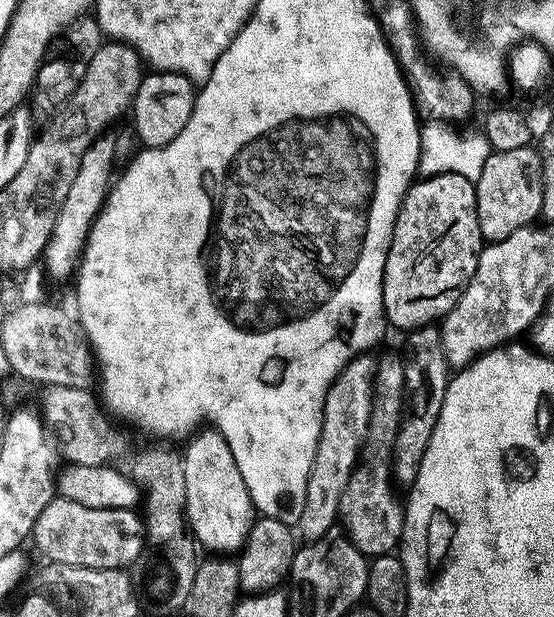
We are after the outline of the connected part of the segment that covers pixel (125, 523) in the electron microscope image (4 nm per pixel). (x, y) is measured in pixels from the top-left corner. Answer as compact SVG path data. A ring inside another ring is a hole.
M54 498L46 508L38 514L38 520L32 527L31 543L36 543L36 548L45 556L45 561L79 568L97 568L110 570L118 568L127 569L127 564L135 565L141 557L146 546L146 533L141 517L130 508L91 508L82 502Z

